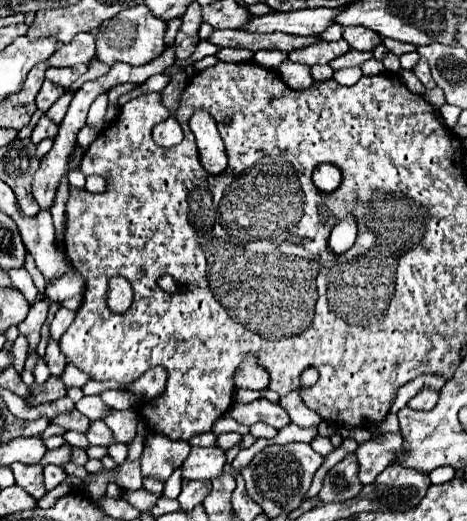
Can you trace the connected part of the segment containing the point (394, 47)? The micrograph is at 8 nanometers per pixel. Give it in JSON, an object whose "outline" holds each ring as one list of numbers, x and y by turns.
{"outline":[[383,39,383,43,385,43,385,47,387,47,391,53,395,53,397,57,403,55,403,53,411,53,411,51,417,49,417,47,411,45,411,43,399,43,399,41,395,41,395,39]]}

